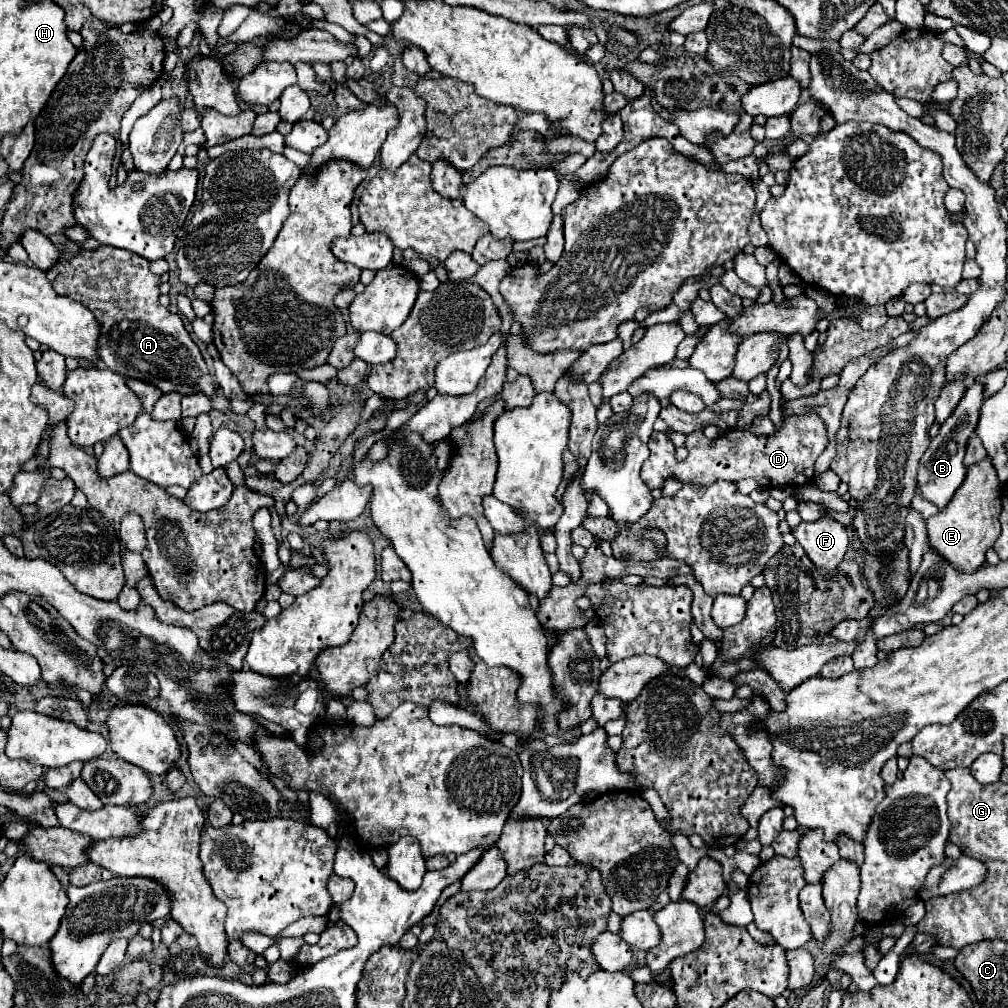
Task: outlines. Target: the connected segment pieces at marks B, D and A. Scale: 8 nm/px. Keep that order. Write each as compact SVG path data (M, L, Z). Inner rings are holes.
M981 382L971 384L965 392L963 398L959 400L959 404L955 406L951 418L947 418L941 424L939 434L931 440L929 448L925 450L921 462L919 462L919 476L917 476L917 490L923 494L923 498L935 502L939 508L945 508L947 502L953 498L955 490L961 486L961 482L965 480L965 450L967 450L967 442L975 432L977 420L979 420L979 410L985 402L985 386Z
M815 412L805 416L789 416L783 420L785 426L769 438L757 438L749 430L733 430L719 438L707 438L701 430L687 436L689 456L683 462L675 460L675 446L663 432L653 432L649 450L651 456L641 468L641 480L651 490L661 490L667 478L677 478L683 484L709 486L717 480L739 482L753 478L761 488L777 486L803 486L813 480L813 464L827 446L827 430Z
M101 246L99 250L81 250L71 262L57 262L47 270L53 290L87 306L101 324L99 356L109 370L125 378L151 382L161 392L215 396L217 384L207 364L191 340L179 314L159 304L159 276L149 270L147 258L127 250Z

